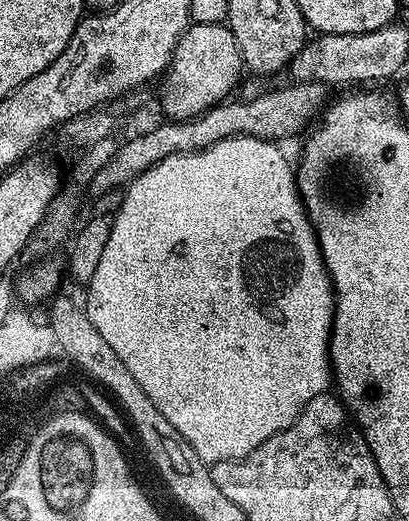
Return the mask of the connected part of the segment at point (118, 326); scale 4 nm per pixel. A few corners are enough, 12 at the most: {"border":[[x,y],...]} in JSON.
{"border":[[276,142],[122,190],[85,312],[208,463],[328,392]]}

